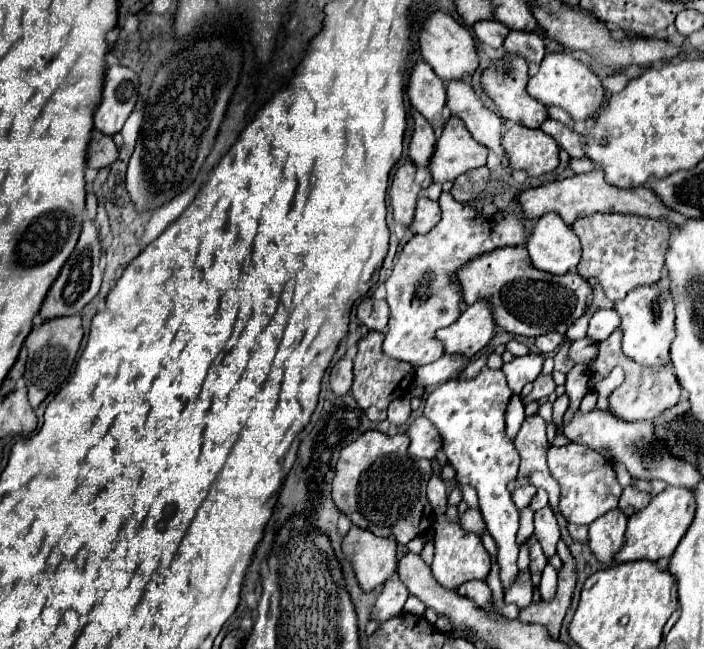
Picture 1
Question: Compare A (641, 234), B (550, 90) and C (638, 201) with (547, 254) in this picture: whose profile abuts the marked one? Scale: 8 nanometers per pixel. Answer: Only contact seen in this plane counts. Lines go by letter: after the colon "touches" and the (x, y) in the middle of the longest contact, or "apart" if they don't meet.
A: touches (580, 246)
B: apart
C: touches (559, 217)

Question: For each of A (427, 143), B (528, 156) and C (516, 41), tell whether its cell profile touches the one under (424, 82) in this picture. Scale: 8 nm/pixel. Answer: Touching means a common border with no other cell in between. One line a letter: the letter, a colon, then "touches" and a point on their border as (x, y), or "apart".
A: touches (426, 119)
B: apart
C: apart

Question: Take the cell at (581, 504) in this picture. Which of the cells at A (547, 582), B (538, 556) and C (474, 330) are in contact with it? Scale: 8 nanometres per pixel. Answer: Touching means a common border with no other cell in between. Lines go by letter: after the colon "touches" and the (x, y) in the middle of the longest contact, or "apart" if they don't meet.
A: apart
B: apart
C: apart

